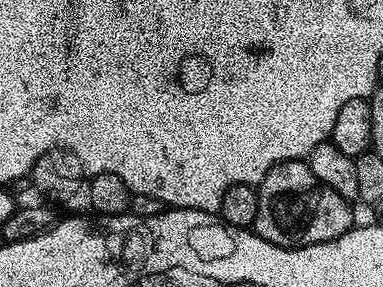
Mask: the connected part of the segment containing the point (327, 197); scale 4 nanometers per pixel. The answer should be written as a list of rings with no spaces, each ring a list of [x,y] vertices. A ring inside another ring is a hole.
[[[287,160],[275,164],[258,185],[258,218],[254,225],[257,236],[283,248],[305,248],[338,239],[352,231],[353,205],[338,190],[320,184],[304,160]]]

